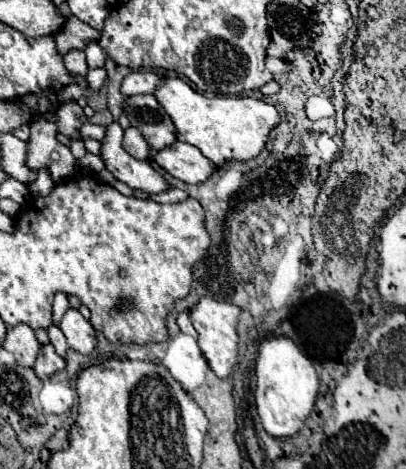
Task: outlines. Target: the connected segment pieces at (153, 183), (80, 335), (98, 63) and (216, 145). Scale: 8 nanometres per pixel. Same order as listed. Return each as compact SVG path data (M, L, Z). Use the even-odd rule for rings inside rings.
M112 122L106 132L106 140L102 142L100 156L106 162L106 168L122 182L136 190L144 190L148 194L166 192L170 186L164 176L154 168L150 160L136 160L122 148L122 126Z
M70 308L62 322L60 322L60 330L66 334L68 338L68 346L80 354L92 354L96 350L96 330L94 326L74 308Z
M90 42L84 50L86 54L86 62L90 68L102 68L104 66L104 60L106 60L106 54L104 50L98 46L98 42Z
M178 76L166 78L154 94L160 106L164 106L172 118L178 138L200 148L200 152L216 166L222 166L230 160L246 162L256 158L264 150L270 130L280 124L280 112L274 104L248 96L206 96L196 92Z

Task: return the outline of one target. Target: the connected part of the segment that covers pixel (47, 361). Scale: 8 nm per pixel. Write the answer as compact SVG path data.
M48 344L48 346L40 348L40 354L38 354L36 364L34 364L34 372L40 380L44 380L44 378L50 378L52 374L60 372L64 366L66 366L64 360L52 350L52 344Z

